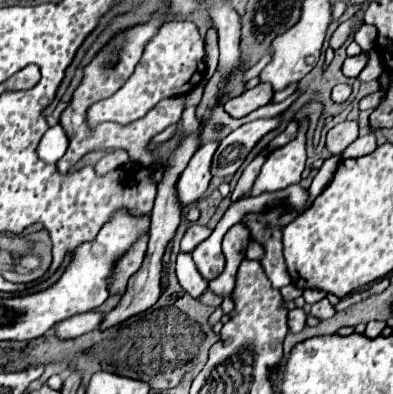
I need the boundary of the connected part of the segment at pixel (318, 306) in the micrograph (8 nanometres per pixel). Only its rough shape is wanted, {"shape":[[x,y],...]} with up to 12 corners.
{"shape":[[321,299],[311,307],[311,315],[317,319],[329,319],[335,315],[333,305]]}

